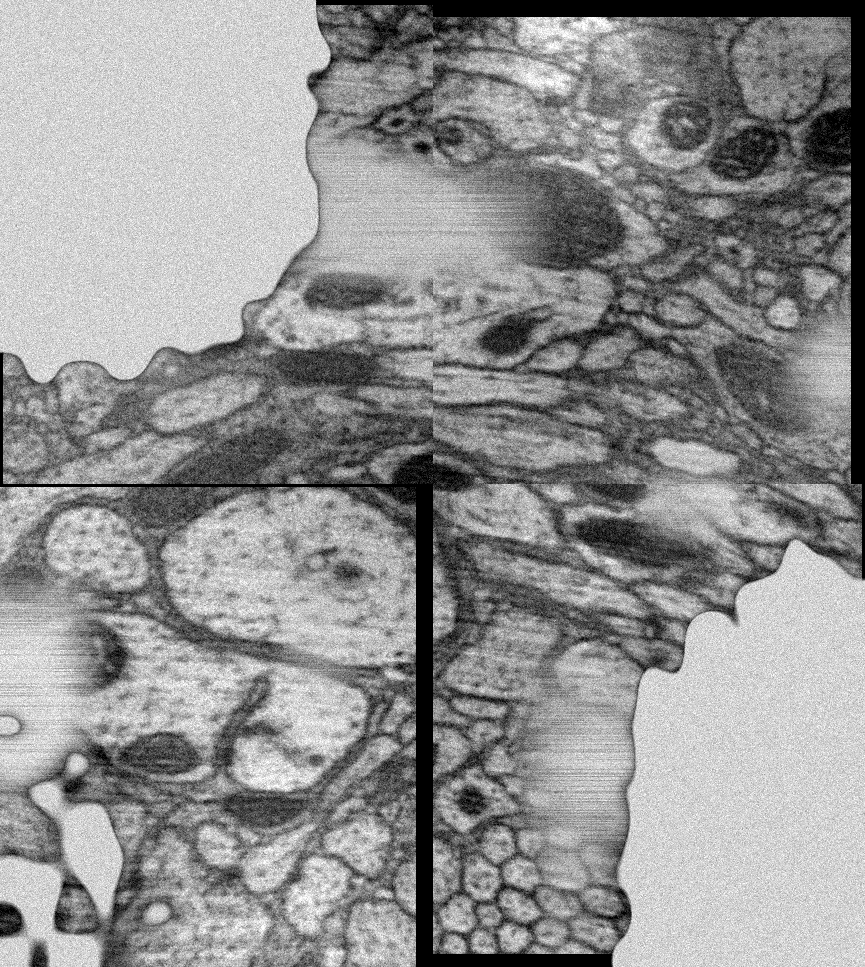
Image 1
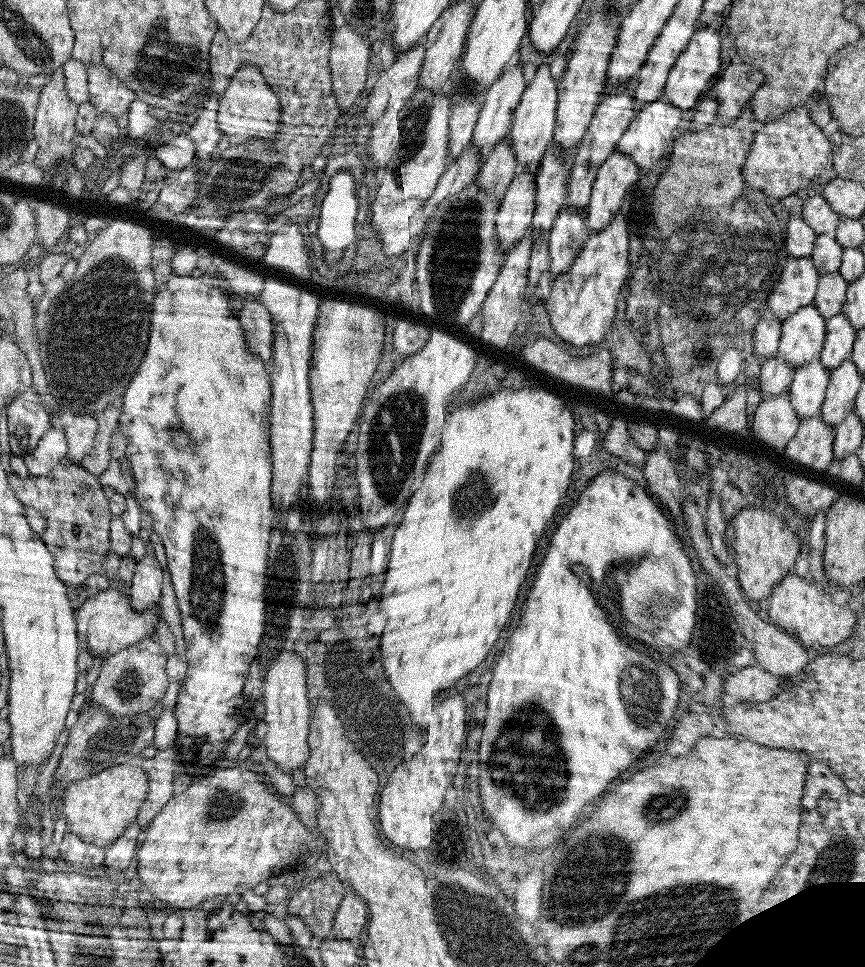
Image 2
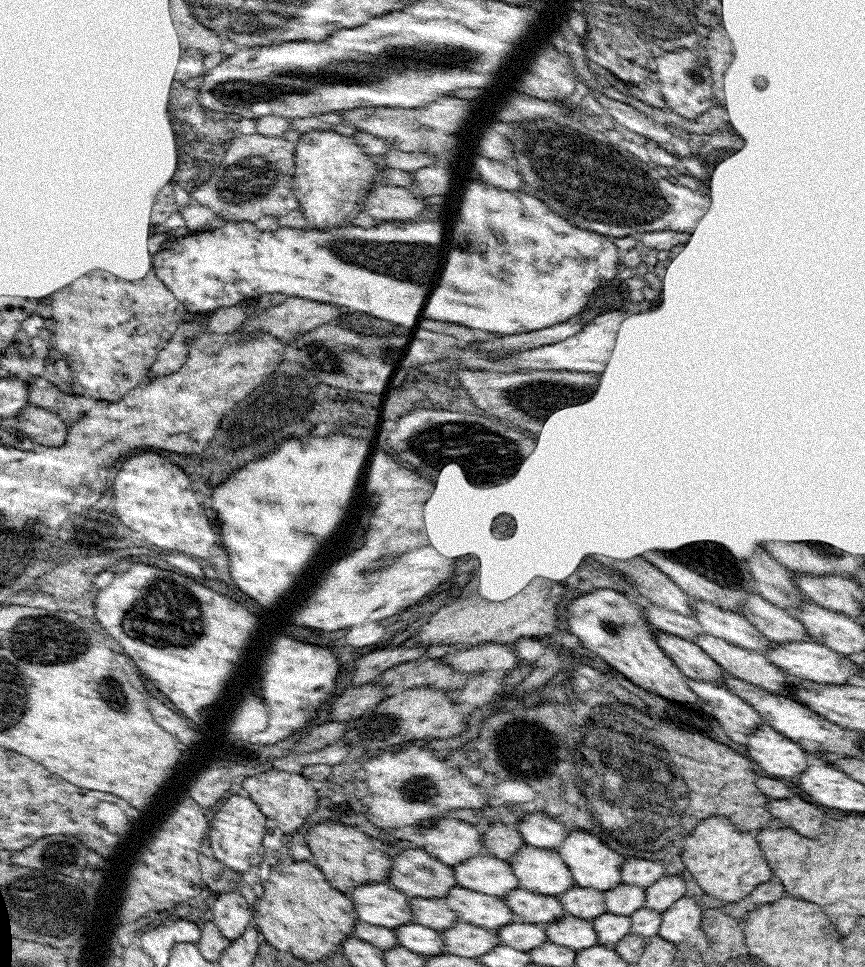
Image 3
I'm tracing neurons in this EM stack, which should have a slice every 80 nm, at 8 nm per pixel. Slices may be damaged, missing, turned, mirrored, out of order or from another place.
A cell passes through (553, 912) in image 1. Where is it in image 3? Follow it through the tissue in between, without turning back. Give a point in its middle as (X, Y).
(535, 909)

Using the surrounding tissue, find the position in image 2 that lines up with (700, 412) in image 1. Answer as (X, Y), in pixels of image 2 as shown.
(286, 226)

